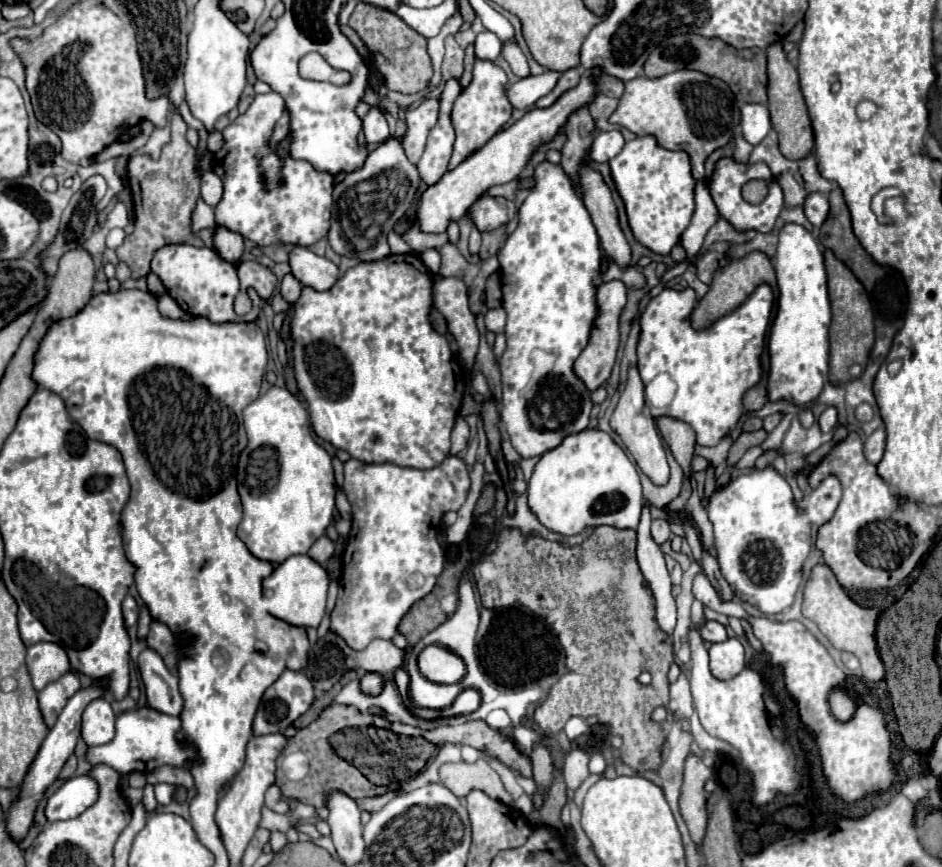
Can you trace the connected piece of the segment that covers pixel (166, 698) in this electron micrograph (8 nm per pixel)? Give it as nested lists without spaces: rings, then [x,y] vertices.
[[[145,647],[139,653],[139,671],[145,683],[149,705],[167,715],[179,715],[183,709],[183,699],[177,685],[179,679],[167,669],[163,657],[155,649]]]

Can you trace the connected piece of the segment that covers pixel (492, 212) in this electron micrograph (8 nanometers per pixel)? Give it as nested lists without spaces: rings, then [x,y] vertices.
[[[483,197],[475,201],[475,205],[471,207],[471,215],[479,231],[489,231],[513,219],[517,215],[517,207],[513,201],[503,197]]]

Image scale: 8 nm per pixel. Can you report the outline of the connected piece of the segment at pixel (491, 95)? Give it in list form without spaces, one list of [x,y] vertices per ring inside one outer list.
[[[475,59],[473,81],[453,103],[453,127],[457,139],[453,145],[453,157],[449,161],[449,167],[457,167],[463,159],[469,157],[473,149],[483,147],[487,139],[491,139],[509,121],[513,107],[505,97],[505,83],[507,83],[507,75],[501,67],[493,65],[493,61]]]

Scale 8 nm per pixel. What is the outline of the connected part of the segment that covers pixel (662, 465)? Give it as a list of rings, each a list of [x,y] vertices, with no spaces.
[[[631,365],[627,369],[627,381],[625,381],[625,389],[619,397],[619,403],[615,407],[615,413],[611,417],[611,429],[623,439],[625,447],[629,449],[629,453],[633,455],[633,459],[637,461],[639,469],[655,483],[655,485],[663,485],[669,481],[669,465],[667,465],[667,457],[665,457],[665,449],[661,445],[661,437],[655,429],[655,421],[649,413],[645,413],[645,399],[643,399],[643,381],[639,377],[639,371],[635,365]]]

